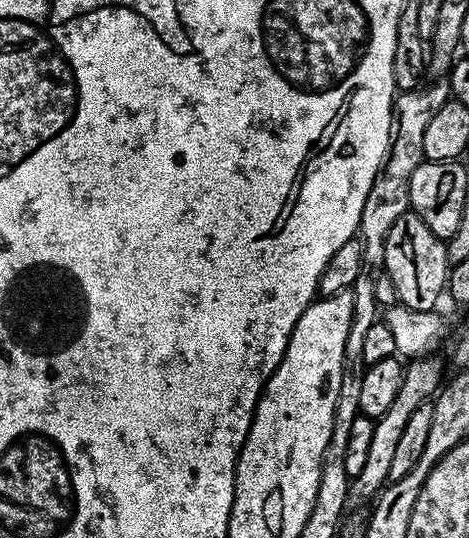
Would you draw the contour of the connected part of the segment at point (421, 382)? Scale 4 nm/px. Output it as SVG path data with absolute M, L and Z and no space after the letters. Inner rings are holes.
M423 356L405 363L404 384L400 384L400 392L396 392L396 400L392 400L388 412L384 412L374 423L372 444L368 444L368 460L364 464L364 469L350 479L349 501L351 503L366 501L369 503L377 498L382 493L382 487L387 485L397 444L408 420L412 420L412 412L416 412L416 408L427 405L443 385L442 362L434 357L438 356Z

